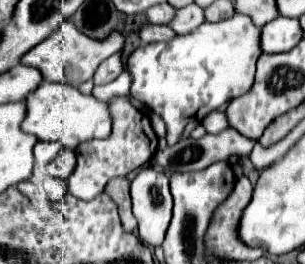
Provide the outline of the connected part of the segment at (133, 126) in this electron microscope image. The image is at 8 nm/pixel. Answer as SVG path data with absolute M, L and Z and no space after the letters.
M116 97L110 101L112 111L112 135L108 139L94 139L78 145L76 149L76 169L68 179L68 191L78 199L94 199L98 193L104 191L106 183L114 177L124 177L130 171L146 165L156 153L156 133L150 125L150 119L134 109L128 97Z

